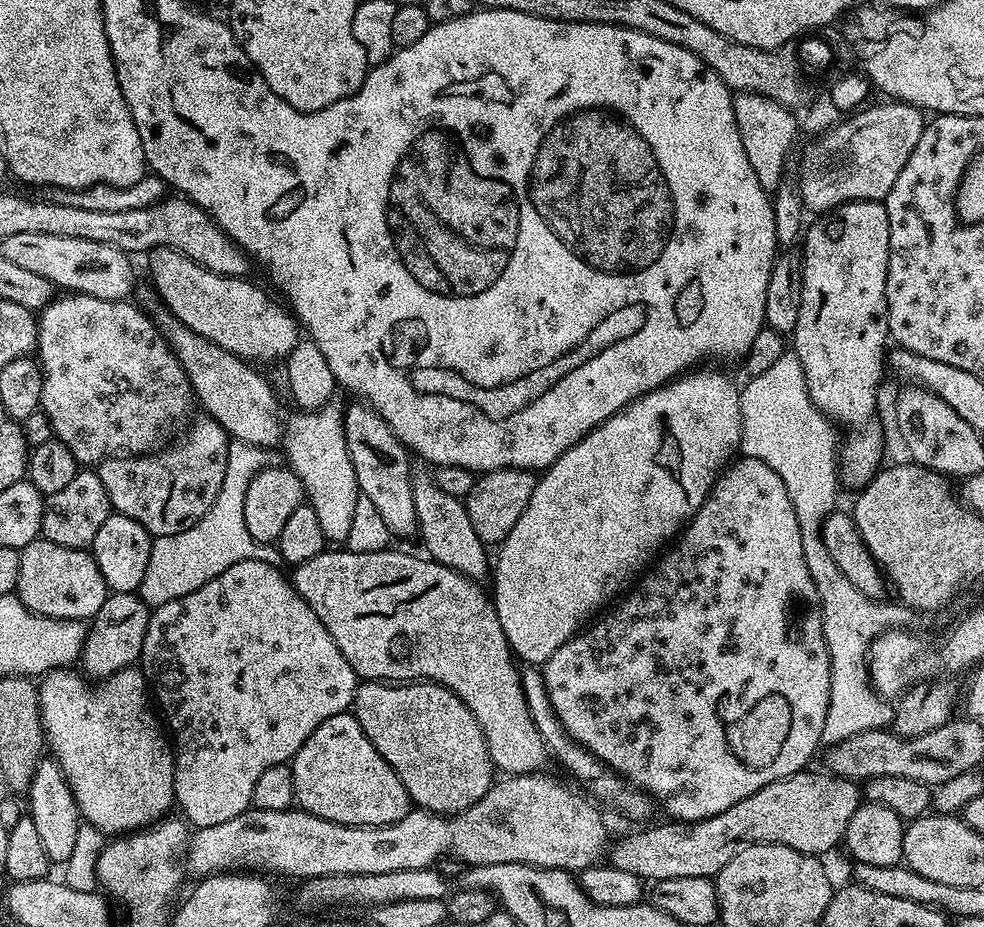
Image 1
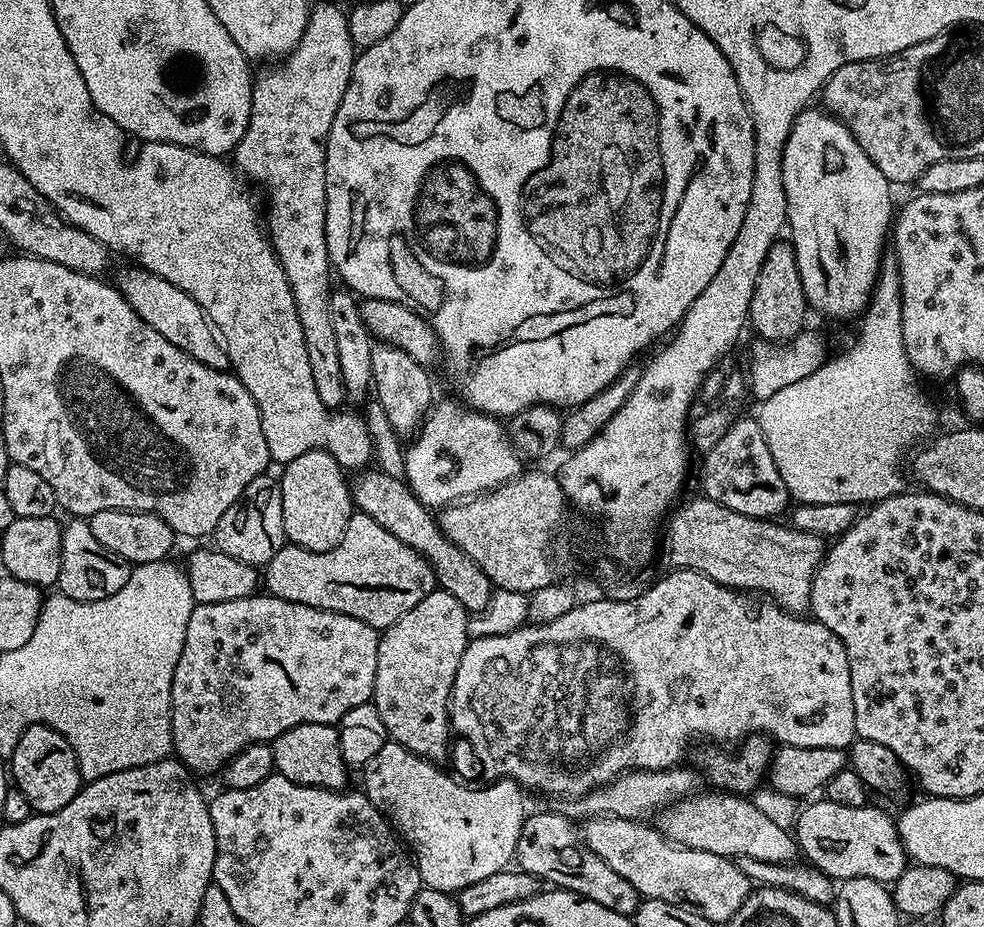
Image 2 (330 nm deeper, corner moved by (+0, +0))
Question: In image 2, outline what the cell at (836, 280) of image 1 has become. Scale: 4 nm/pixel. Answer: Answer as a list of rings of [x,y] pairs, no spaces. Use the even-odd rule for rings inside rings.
[[[805,110],[798,114],[798,118],[786,138],[786,146],[782,154],[782,186],[786,186],[786,206],[788,207],[786,228],[789,233],[792,231],[790,243],[796,252],[798,270],[802,274],[802,286],[808,299],[809,309],[816,311],[817,308],[824,316],[837,316],[838,319],[844,320],[847,316],[857,315],[856,317],[859,317],[867,309],[868,300],[872,297],[872,287],[875,286],[876,275],[880,272],[880,258],[886,251],[884,240],[886,244],[890,236],[890,229],[894,224],[894,208],[892,210],[892,191],[894,188],[884,177],[882,170],[878,170],[878,166],[874,166],[874,162],[870,162],[870,158],[866,158],[866,150],[862,150],[862,146],[858,146],[854,134],[841,120],[836,119],[827,110],[812,111]]]

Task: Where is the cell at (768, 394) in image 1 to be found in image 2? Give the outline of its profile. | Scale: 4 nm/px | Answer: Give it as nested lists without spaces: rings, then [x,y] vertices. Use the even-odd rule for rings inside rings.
[[[885,251],[880,258],[880,272],[860,322],[856,341],[841,356],[833,355],[814,374],[779,389],[759,405],[758,419],[762,434],[766,434],[766,446],[770,446],[770,454],[774,454],[774,466],[778,466],[778,474],[782,474],[782,482],[786,482],[793,501],[802,504],[846,502],[860,506],[896,496],[906,488],[900,463],[904,455],[905,460],[909,455],[908,447],[927,441],[937,431],[936,412],[916,382],[917,373],[902,342],[900,267],[895,251]]]

